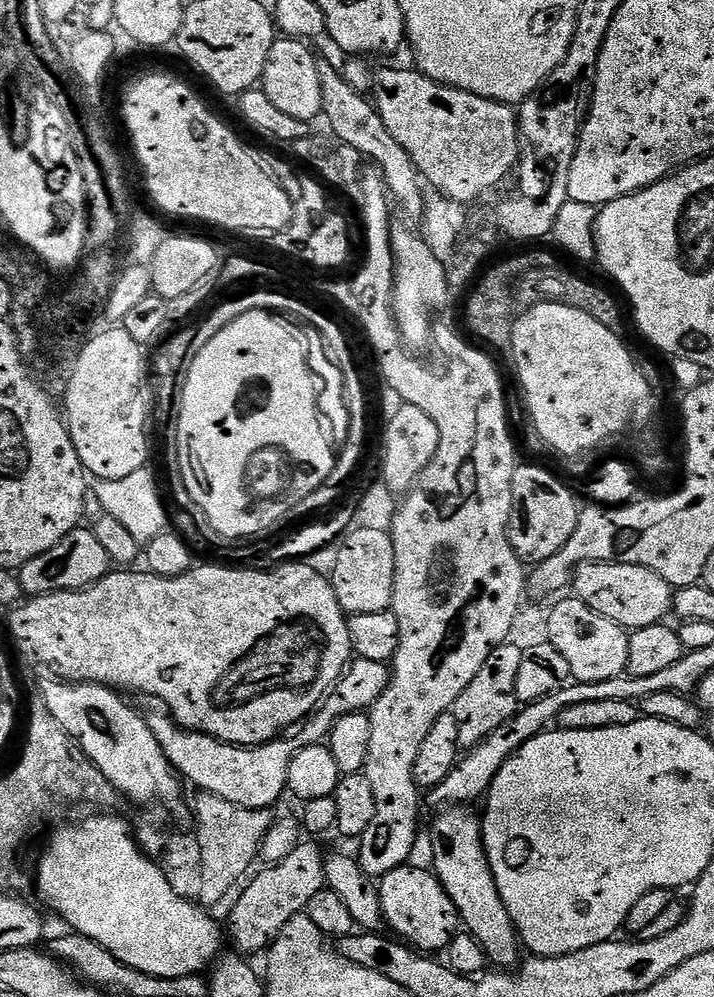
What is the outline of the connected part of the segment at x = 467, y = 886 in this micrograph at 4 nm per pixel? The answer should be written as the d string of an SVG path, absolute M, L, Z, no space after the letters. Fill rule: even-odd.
M448 806L440 813L432 824L432 864L431 871L442 882L446 894L454 902L454 906L460 915L460 923L470 935L482 946L482 950L488 955L489 961L497 969L515 967L522 958L522 945L516 928L512 925L510 910L506 910L506 902L498 894L498 886L494 882L494 874L490 870L488 855L484 849L484 829L479 815L472 813L473 809L468 806Z

